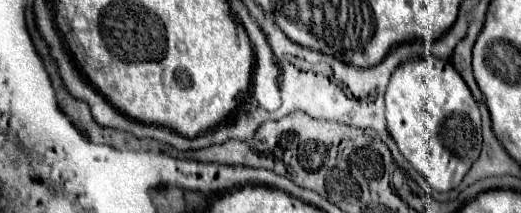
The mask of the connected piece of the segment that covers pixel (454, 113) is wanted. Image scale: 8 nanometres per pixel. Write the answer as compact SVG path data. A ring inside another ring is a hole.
M433 55L417 57L401 63L395 73L391 75L391 81L385 91L385 115L387 115L387 127L391 137L395 139L401 155L429 181L429 185L435 191L451 191L455 189L461 179L467 175L471 165L477 161L481 153L481 113L477 117L477 103L467 89L465 81L455 73L453 65L449 61L441 61Z

